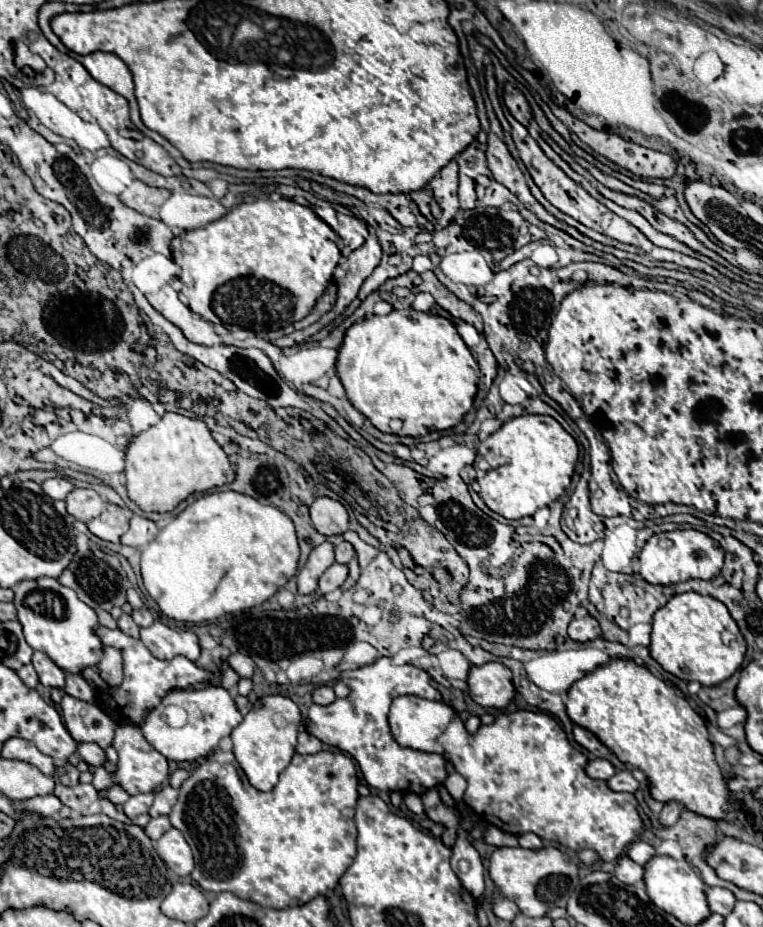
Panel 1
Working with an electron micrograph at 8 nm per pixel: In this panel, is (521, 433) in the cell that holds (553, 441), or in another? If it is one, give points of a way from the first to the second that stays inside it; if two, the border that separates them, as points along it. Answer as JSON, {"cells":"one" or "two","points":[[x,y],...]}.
{"cells":"one","points":[[537,436]]}

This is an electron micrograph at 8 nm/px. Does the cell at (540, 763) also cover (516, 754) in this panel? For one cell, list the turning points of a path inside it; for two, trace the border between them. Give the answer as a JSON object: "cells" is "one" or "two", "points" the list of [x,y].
{"cells":"one","points":[[540,758]]}

